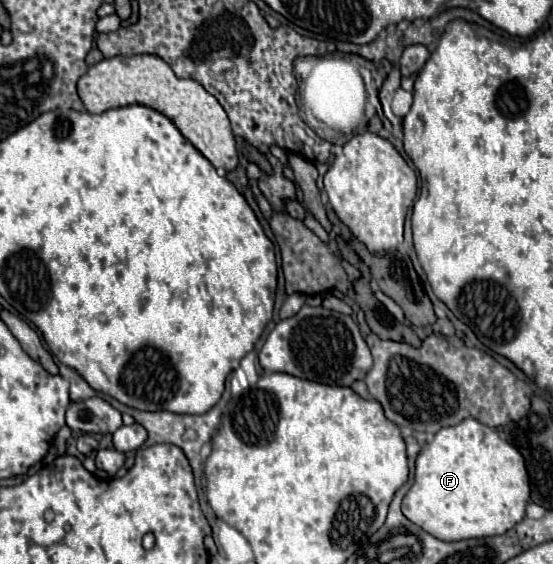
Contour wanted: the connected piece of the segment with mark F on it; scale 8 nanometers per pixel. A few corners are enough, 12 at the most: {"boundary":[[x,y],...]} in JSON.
{"boundary":[[464,419],[416,459],[402,513],[440,541],[526,517],[524,457]]}

